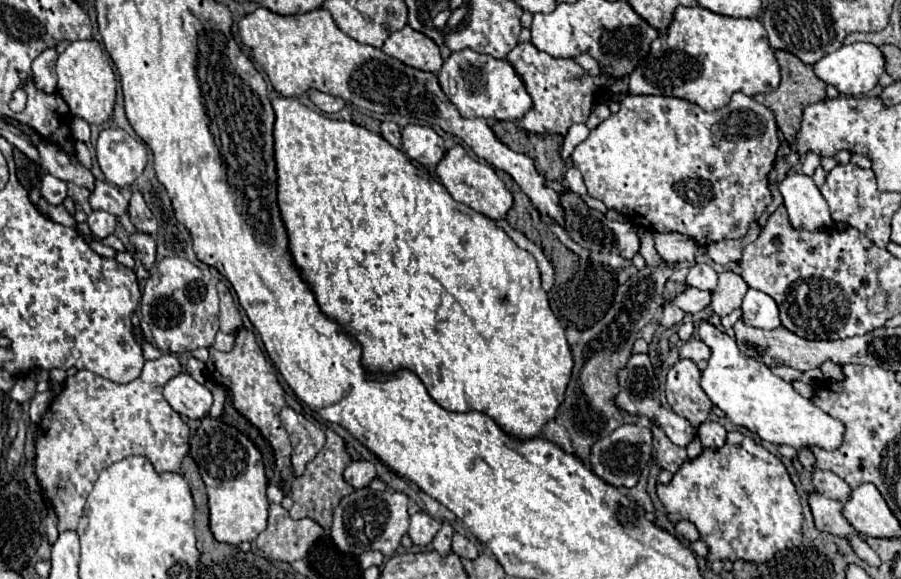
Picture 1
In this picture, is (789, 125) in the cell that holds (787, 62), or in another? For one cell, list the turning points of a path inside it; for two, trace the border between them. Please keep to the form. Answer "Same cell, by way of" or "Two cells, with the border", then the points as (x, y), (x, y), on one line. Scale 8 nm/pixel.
Same cell, by way of (791, 94)

